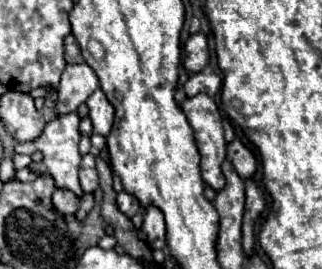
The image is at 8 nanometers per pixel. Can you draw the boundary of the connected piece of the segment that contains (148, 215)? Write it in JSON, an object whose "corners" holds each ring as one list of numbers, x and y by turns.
{"corners":[[148,206,144,210,144,224,142,232,146,234,146,244,152,250,160,250,166,246,166,226,164,226,164,216,158,208]]}

